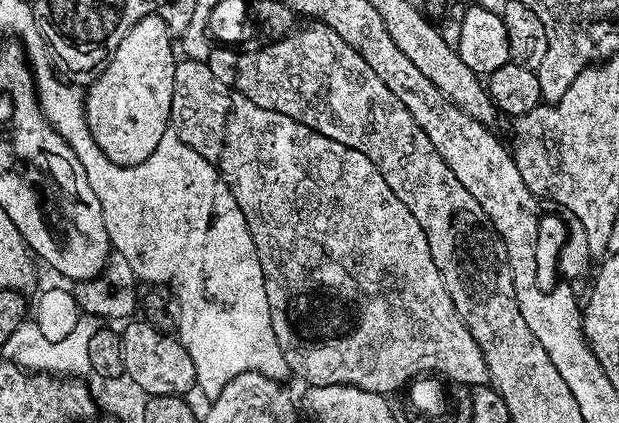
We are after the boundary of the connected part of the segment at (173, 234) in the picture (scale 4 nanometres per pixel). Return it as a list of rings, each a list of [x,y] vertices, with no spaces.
[[[49,68],[36,69],[35,83],[37,103],[41,105],[42,114],[65,144],[71,146],[75,158],[81,163],[83,174],[87,176],[87,182],[91,184],[91,190],[95,190],[95,198],[99,198],[103,226],[107,226],[112,251],[127,258],[127,266],[131,266],[138,281],[145,283],[146,280],[149,286],[170,284],[173,287],[175,336],[193,364],[196,387],[201,387],[206,398],[212,398],[218,396],[231,378],[244,372],[258,372],[270,376],[272,380],[284,381],[290,375],[290,370],[271,326],[271,310],[267,306],[267,290],[253,235],[243,218],[243,210],[239,210],[231,190],[215,166],[211,166],[203,154],[191,150],[191,146],[187,146],[187,142],[183,142],[183,138],[171,130],[159,138],[159,146],[155,146],[151,158],[135,166],[119,166],[108,160],[99,146],[95,146],[95,138],[91,138],[91,130],[85,121],[82,89],[77,89],[73,84],[60,84]]]

